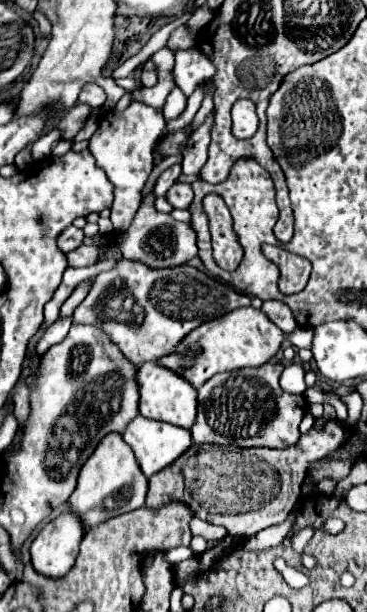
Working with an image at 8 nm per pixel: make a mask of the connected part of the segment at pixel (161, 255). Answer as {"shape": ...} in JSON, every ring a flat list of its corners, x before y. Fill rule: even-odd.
{"shape":[[153,193,139,207,129,229,117,237,117,247,125,259,141,261,143,265,149,265,149,269,167,269,167,267,187,265,189,259,197,257,197,243,195,243,195,233,191,225,175,221,171,215,155,211]]}

